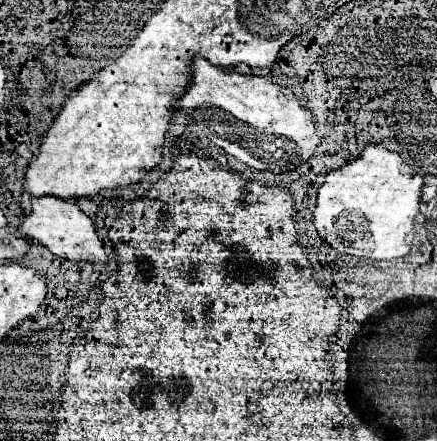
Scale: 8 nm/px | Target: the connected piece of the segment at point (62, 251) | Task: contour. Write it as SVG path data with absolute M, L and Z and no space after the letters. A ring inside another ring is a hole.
M43 196L32 200L30 216L22 218L20 226L30 226L30 238L42 242L54 255L74 262L104 262L104 246L98 238L90 218L72 202L72 200L60 200L54 196Z

